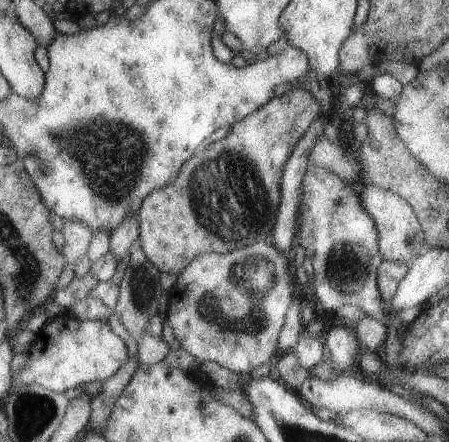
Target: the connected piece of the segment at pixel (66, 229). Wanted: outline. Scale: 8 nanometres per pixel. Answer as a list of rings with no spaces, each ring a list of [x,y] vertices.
[[[62,219],[60,233],[64,238],[61,253],[64,258],[64,264],[68,268],[73,268],[73,264],[79,260],[79,256],[86,254],[86,248],[90,241],[92,232],[87,226],[81,223],[75,223],[67,219]]]

